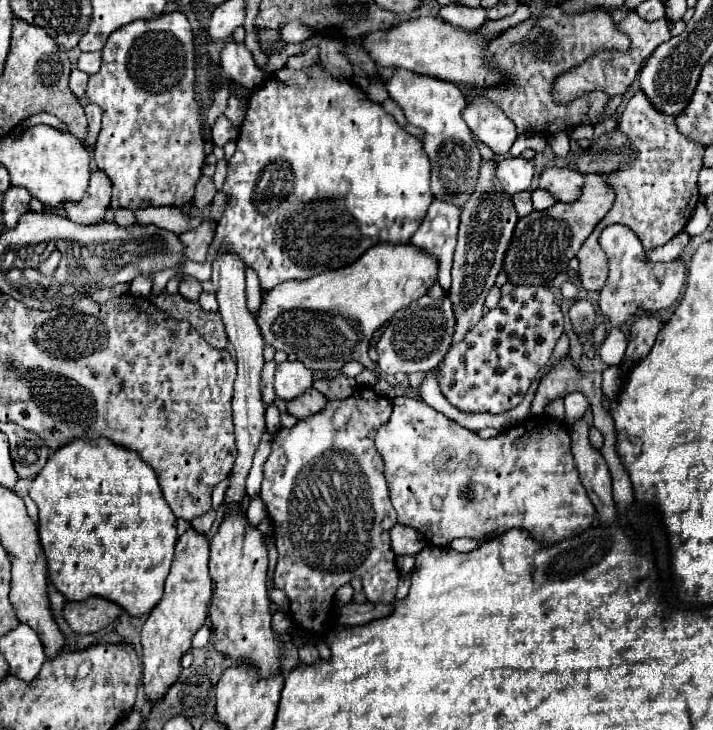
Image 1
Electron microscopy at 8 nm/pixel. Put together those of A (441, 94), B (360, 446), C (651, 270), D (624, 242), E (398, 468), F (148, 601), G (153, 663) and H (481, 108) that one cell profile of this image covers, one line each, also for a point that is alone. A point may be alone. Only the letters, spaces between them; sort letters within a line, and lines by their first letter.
A
B
C D
E
F
G
H

